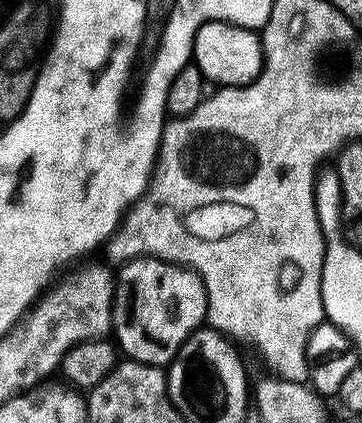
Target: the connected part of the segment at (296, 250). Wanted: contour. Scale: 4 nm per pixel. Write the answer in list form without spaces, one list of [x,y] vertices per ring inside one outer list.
[[[263,73],[257,75],[256,80],[252,84],[243,84],[240,86],[221,86],[216,89],[217,93],[206,95],[201,101],[201,105],[189,116],[179,116],[170,119],[165,127],[161,130],[161,146],[157,149],[157,159],[153,165],[153,175],[149,178],[148,187],[145,192],[131,205],[126,211],[123,219],[120,221],[119,227],[113,233],[111,241],[108,243],[107,249],[120,262],[128,262],[138,258],[152,258],[155,260],[167,260],[171,264],[180,264],[184,267],[193,269],[205,283],[205,296],[209,299],[209,310],[207,313],[208,327],[217,329],[218,332],[232,338],[234,341],[242,340],[245,344],[250,344],[251,347],[257,348],[259,355],[265,359],[265,364],[270,368],[274,377],[282,380],[290,380],[296,384],[305,384],[309,379],[309,367],[307,366],[307,358],[305,357],[305,347],[309,341],[309,335],[315,331],[319,325],[326,319],[325,308],[323,306],[323,298],[320,292],[320,278],[323,274],[325,240],[324,234],[321,232],[320,222],[317,218],[316,202],[314,200],[314,173],[319,164],[313,161],[313,156],[297,156],[297,148],[289,148],[289,140],[273,140],[273,124],[265,124],[265,76]]]

